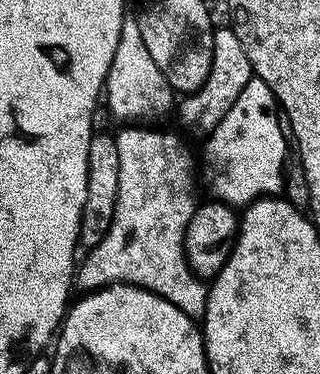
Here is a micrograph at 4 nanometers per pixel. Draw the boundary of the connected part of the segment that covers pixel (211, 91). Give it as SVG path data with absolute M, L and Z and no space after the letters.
M228 26L217 29L209 79L197 93L181 99L180 122L183 128L190 135L200 138L199 140L206 140L213 134L214 129L218 128L218 124L226 118L230 109L234 108L235 101L242 96L243 89L254 77L253 65L237 34Z

